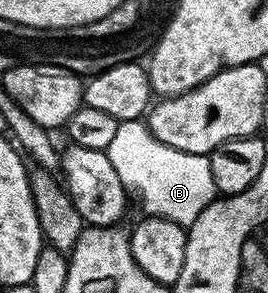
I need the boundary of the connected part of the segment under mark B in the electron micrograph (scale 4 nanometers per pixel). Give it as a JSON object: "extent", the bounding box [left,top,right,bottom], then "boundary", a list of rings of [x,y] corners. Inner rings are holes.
{"extent":[106,119,217,228],"boundary":[[[143,119],[119,122],[106,153],[117,177],[121,177],[121,185],[134,202],[139,202],[144,216],[163,217],[188,228],[217,197],[210,158],[181,153],[181,149],[157,141]]]}

